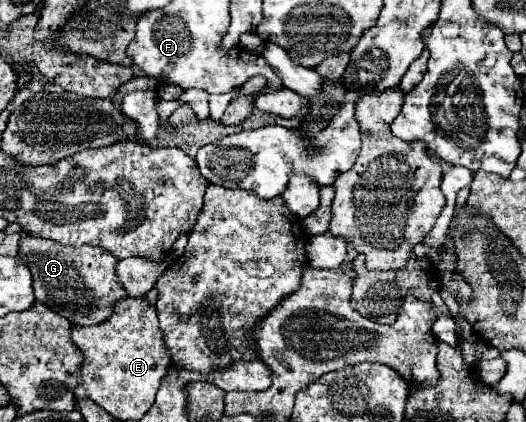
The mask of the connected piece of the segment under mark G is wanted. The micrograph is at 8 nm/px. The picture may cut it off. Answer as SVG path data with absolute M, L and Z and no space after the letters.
M20 233L18 259L22 259L32 273L34 297L48 305L52 311L66 317L72 325L94 325L106 321L112 313L114 301L128 295L114 273L118 259L102 247L66 247L50 239Z

